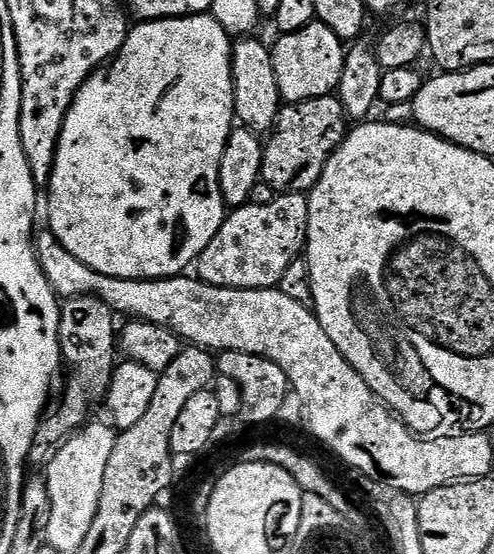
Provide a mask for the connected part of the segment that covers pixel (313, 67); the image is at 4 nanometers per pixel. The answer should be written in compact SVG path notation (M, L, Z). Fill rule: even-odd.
M319 20L301 27L301 31L284 33L273 45L271 58L277 74L277 87L284 102L308 101L332 96L341 83L341 71L345 67L345 42Z

